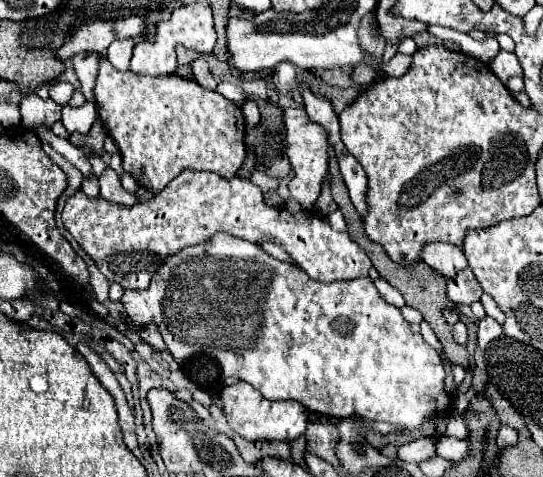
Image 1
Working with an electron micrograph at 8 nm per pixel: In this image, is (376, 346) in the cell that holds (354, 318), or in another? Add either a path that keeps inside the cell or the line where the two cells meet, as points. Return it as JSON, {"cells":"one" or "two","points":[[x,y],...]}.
{"cells":"one","points":[[363,327],[367,344]]}

